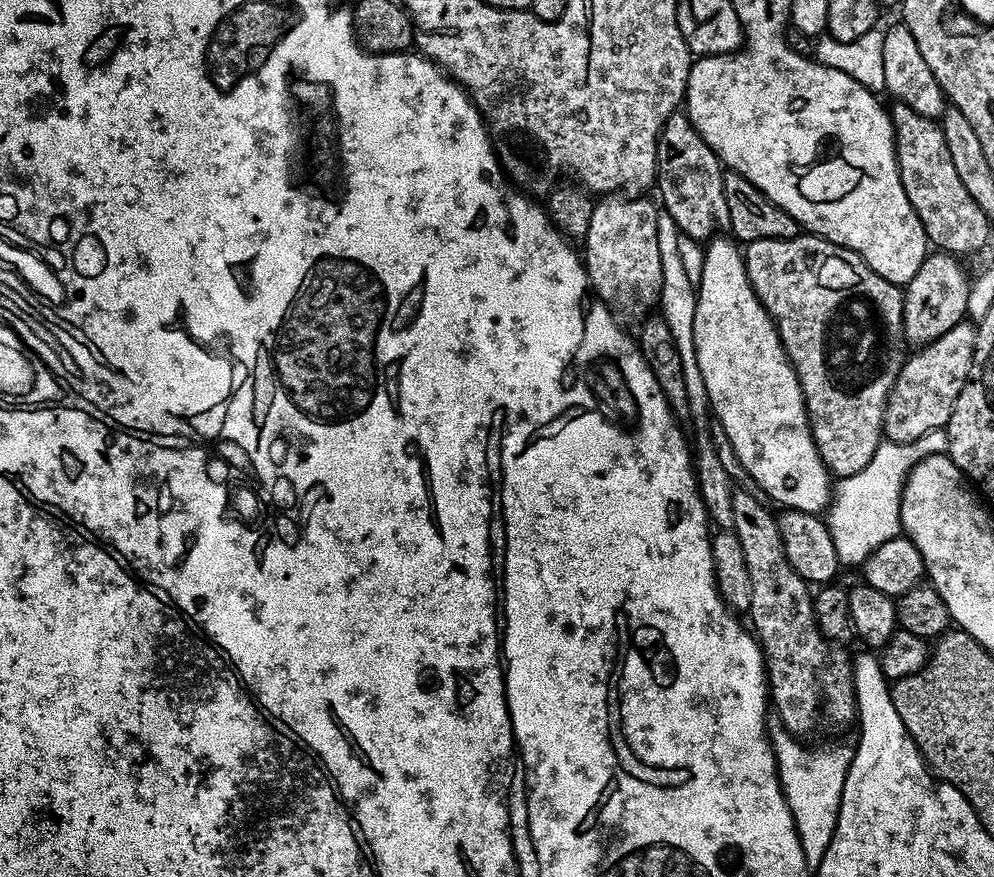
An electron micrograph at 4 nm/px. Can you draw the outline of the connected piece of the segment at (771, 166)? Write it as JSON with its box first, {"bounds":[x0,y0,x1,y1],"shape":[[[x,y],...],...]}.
{"bounds":[686,14,869,233],"shape":[[[746,14],[740,23],[744,41],[739,50],[723,56],[700,56],[688,71],[686,93],[688,121],[698,130],[701,138],[711,146],[725,169],[731,170],[737,176],[745,176],[771,204],[776,204],[782,210],[786,210],[786,214],[793,216],[801,229],[812,233],[816,228],[816,200],[824,200],[824,196],[828,196],[828,184],[844,184],[840,177],[840,160],[836,160],[836,140],[848,140],[848,120],[844,120],[844,104],[852,108],[852,96],[864,96],[869,91],[854,78],[848,77],[842,70],[827,68],[817,63],[815,59],[798,54],[794,49],[789,48],[786,35],[789,18],[778,18],[771,14],[769,16]]]}

